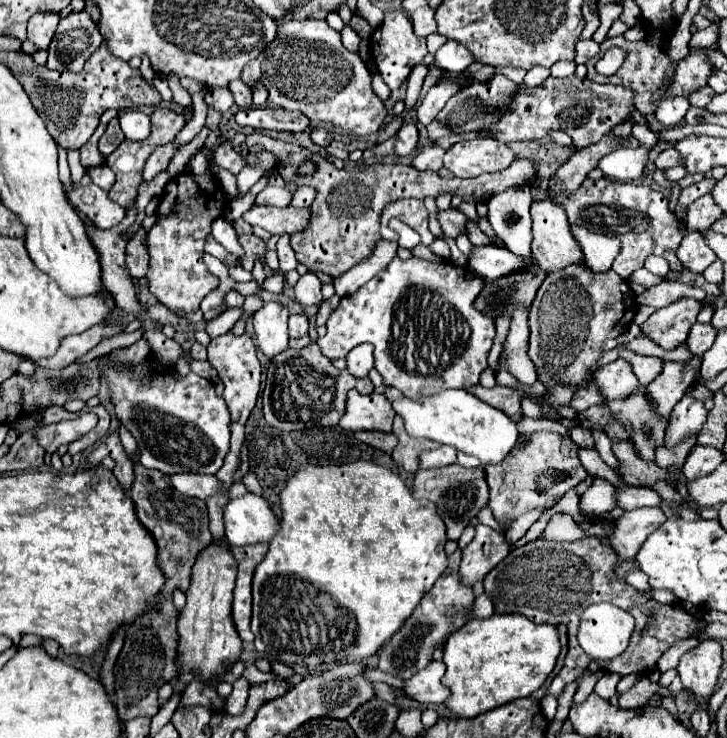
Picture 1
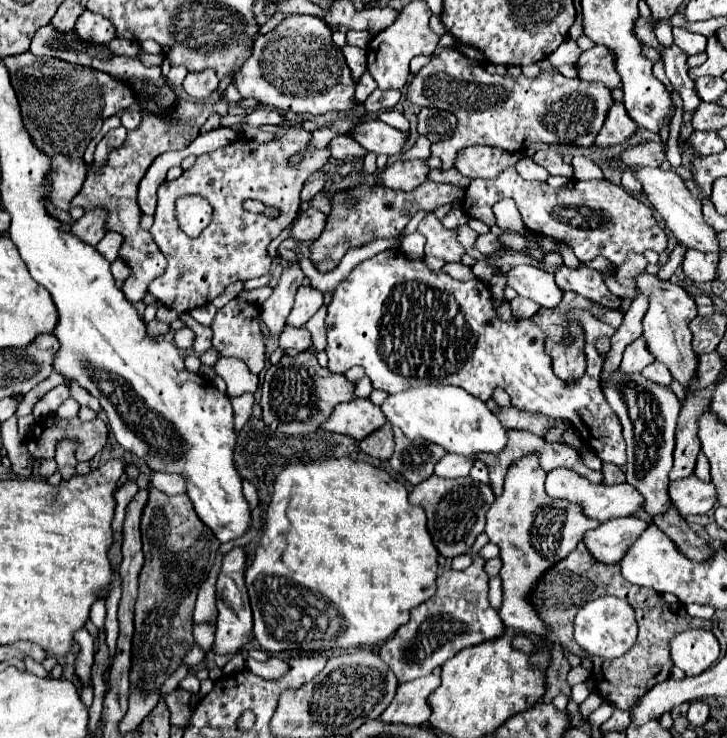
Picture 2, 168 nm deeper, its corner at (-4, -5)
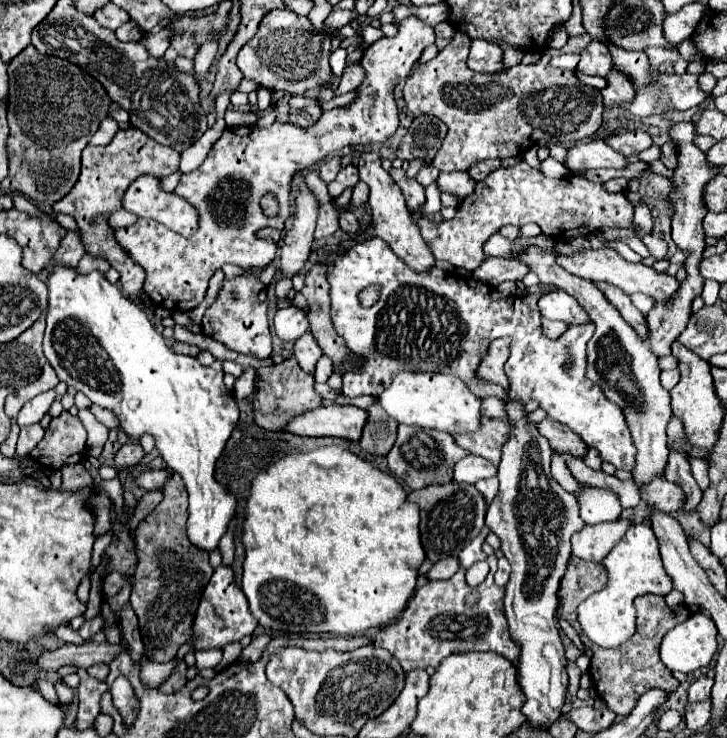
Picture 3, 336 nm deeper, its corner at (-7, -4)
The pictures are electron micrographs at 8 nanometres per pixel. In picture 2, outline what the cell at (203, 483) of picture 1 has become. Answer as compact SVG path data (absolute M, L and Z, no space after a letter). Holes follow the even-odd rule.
M151 471L149 475L149 485L157 487L159 491L167 493L167 495L179 495L185 493L185 481L181 475L169 475L169 473L157 473Z

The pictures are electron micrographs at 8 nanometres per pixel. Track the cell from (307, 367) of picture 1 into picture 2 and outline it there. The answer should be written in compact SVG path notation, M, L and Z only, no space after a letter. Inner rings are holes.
M313 351L295 357L281 357L277 365L265 371L261 385L263 421L271 431L279 433L311 433L327 421L333 407L353 399L353 383L343 375L333 375L329 369L319 367Z

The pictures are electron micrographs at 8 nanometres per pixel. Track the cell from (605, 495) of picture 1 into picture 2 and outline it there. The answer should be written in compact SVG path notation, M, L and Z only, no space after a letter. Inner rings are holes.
M603 463L603 475L605 475L605 485L613 485L613 483L623 483L625 481L625 473L619 469L619 467L615 467L615 465L611 465L611 463Z

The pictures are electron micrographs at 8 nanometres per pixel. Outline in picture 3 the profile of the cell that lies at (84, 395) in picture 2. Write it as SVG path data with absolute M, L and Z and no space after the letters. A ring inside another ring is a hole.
M92 404L92 406L90 406L90 412L92 412L92 414L96 416L96 420L102 422L106 428L118 428L118 426L116 426L116 416L114 416L110 410L104 410L104 408Z

